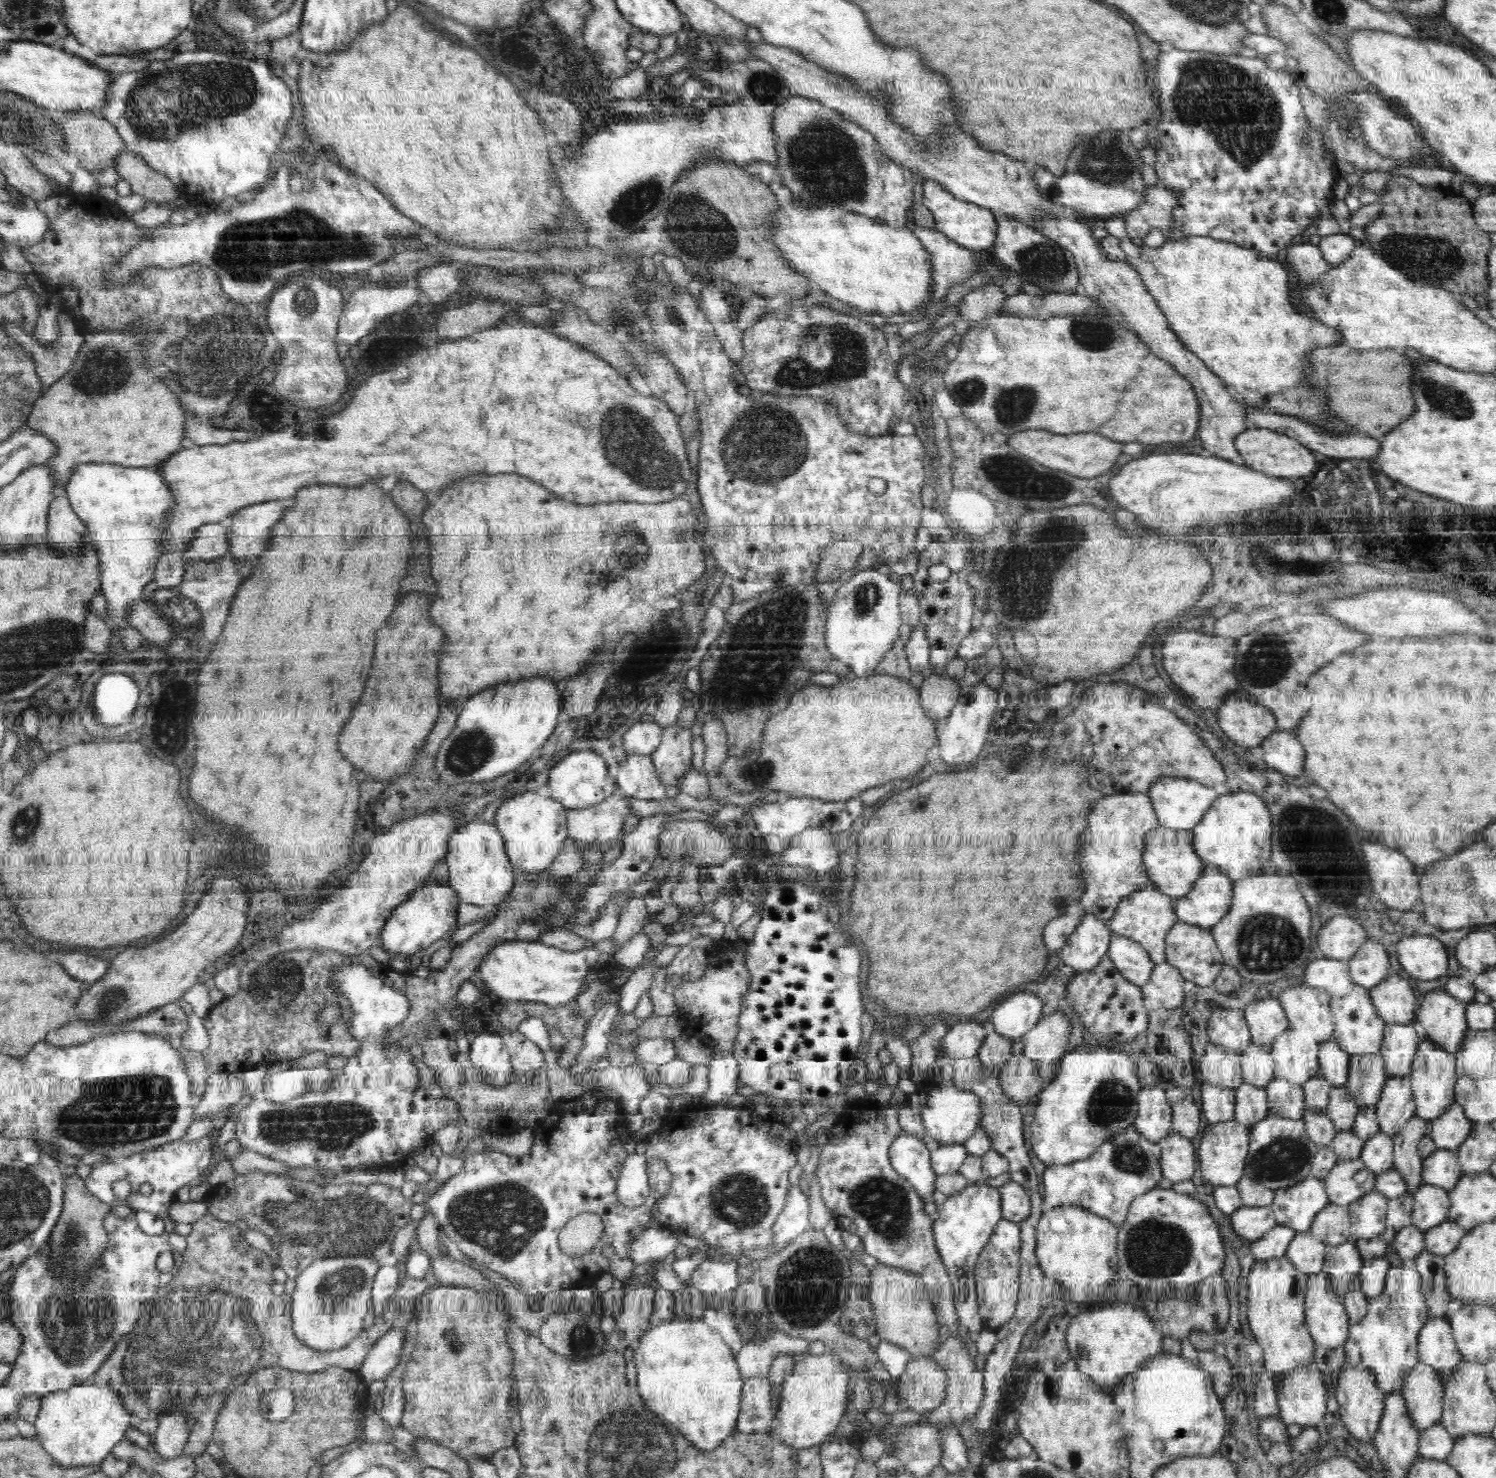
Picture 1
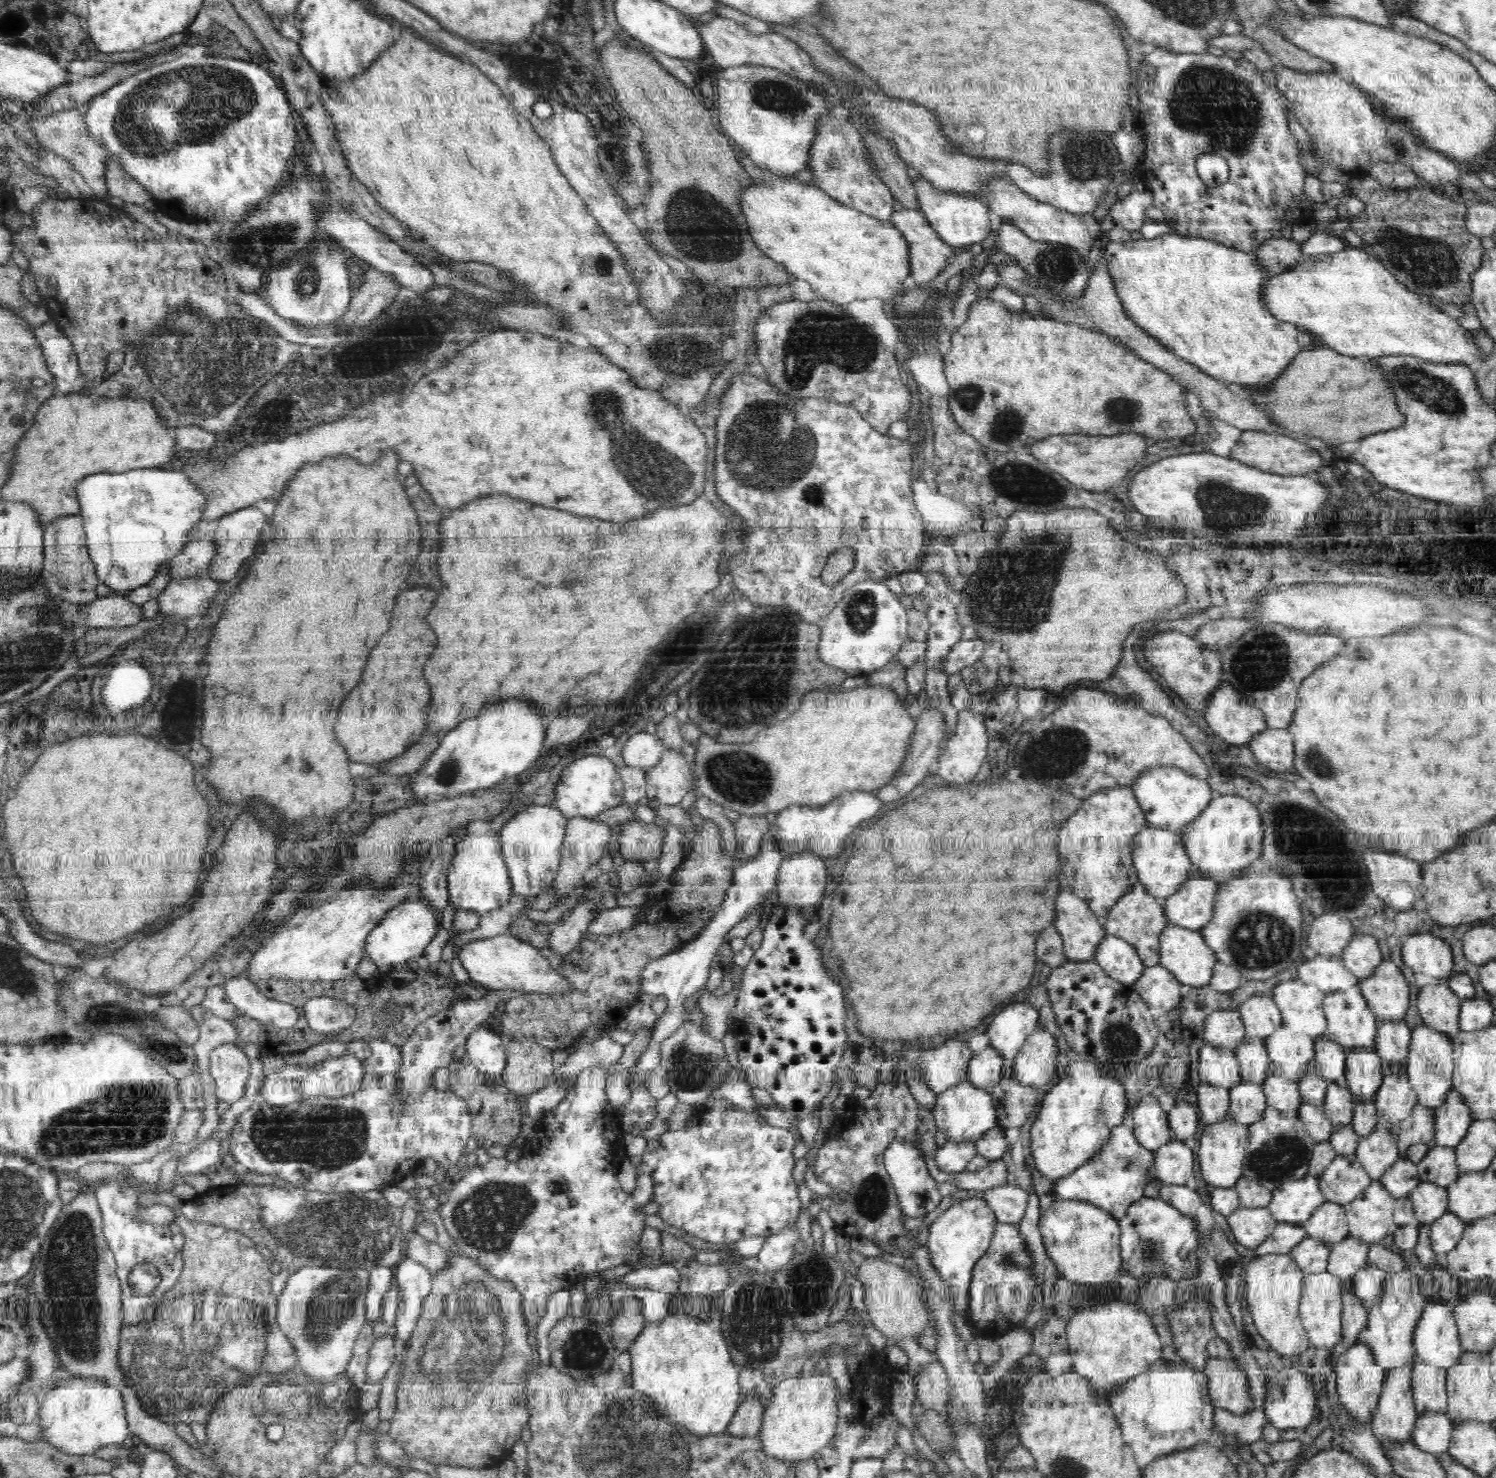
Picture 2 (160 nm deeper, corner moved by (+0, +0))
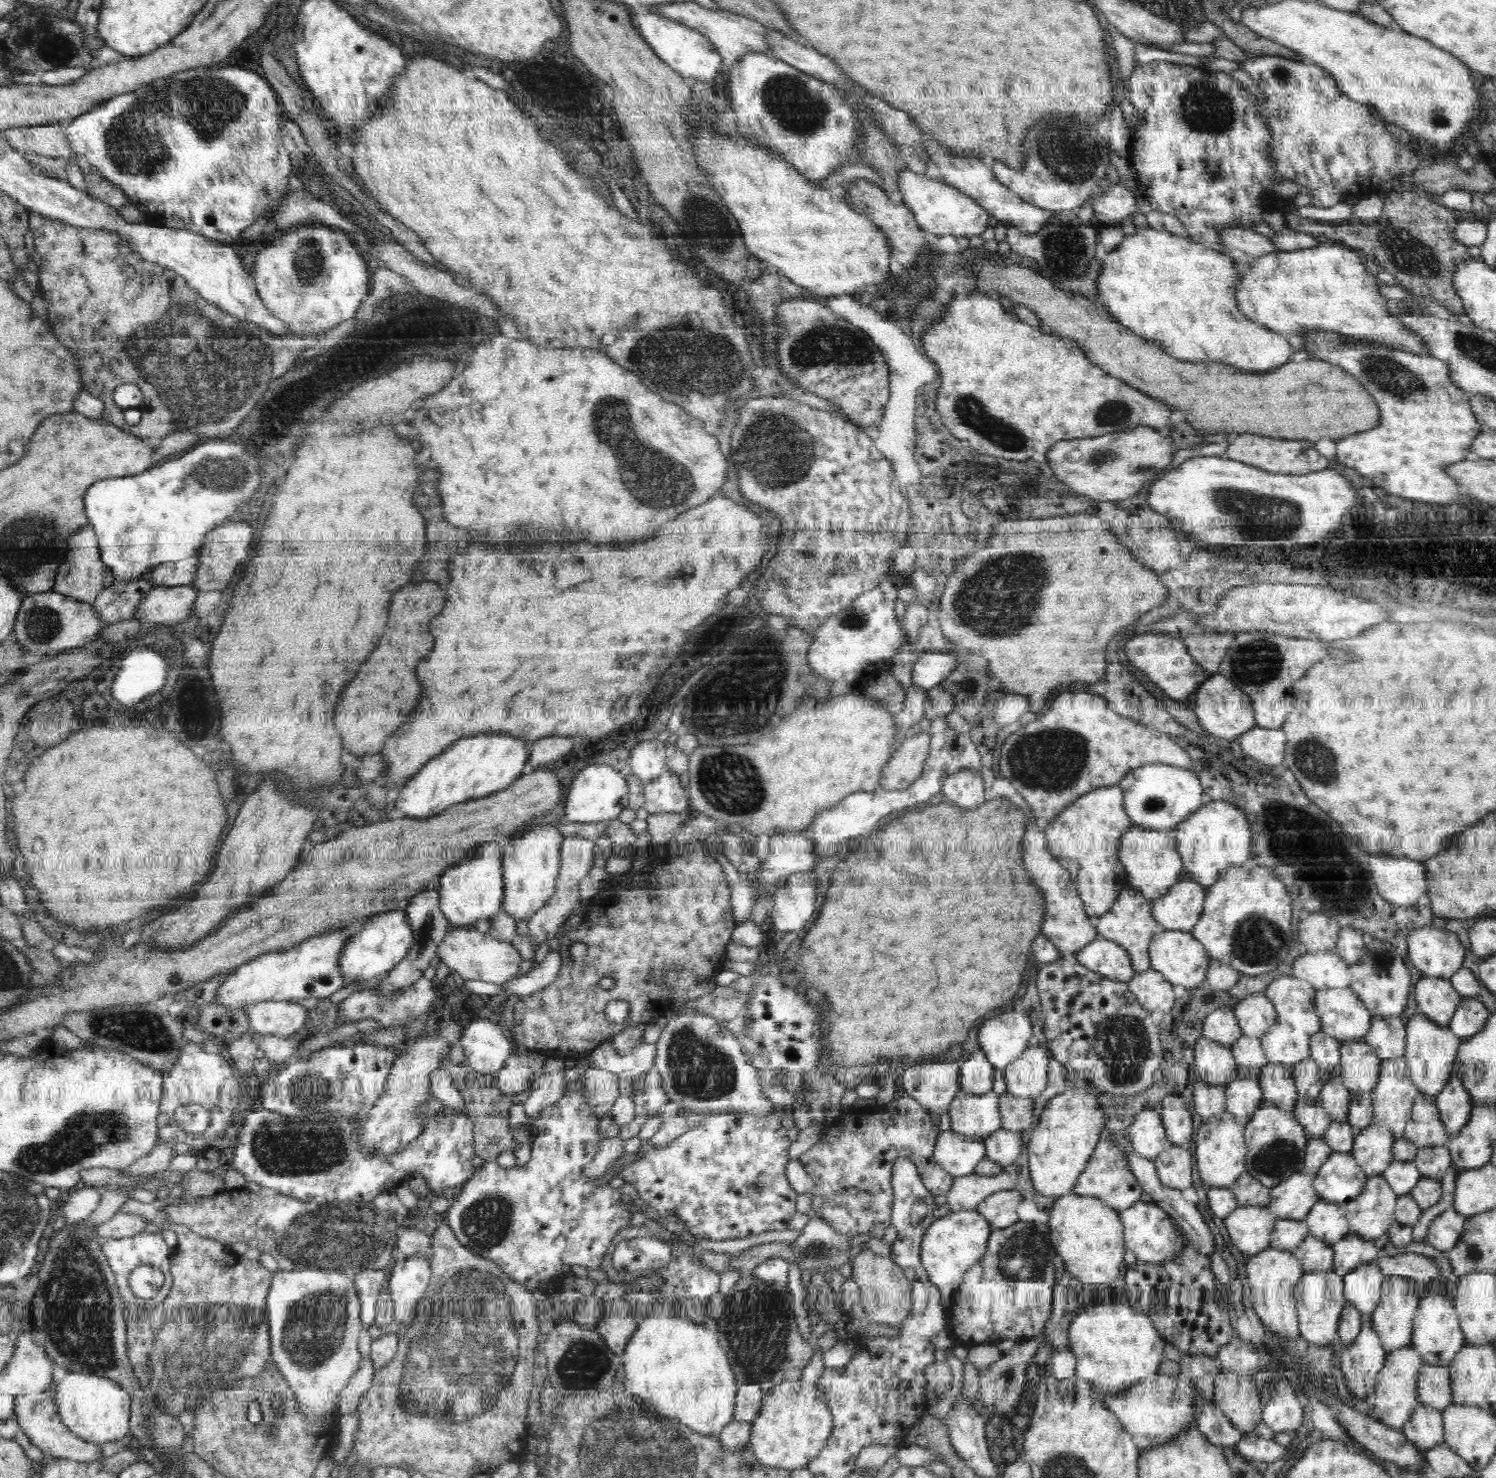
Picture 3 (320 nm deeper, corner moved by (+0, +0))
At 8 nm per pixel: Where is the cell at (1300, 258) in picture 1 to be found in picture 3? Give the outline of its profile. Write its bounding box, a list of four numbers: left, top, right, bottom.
[1220,228,1280,267]

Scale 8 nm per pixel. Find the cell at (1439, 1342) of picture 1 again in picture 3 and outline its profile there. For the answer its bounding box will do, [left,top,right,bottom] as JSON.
[1410,1281,1466,1367]

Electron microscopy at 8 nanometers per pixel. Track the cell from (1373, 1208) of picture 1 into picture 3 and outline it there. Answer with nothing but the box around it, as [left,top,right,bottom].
[1344,1174,1398,1241]

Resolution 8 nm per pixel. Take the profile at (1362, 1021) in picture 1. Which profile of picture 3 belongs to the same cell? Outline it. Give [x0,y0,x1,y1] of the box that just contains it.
[1315,986,1374,1042]

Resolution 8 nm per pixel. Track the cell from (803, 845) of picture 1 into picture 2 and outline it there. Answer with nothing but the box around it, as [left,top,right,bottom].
[773,852,829,908]

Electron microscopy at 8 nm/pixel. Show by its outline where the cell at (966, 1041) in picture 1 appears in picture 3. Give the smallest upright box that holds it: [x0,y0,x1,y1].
[902,1061,960,1116]

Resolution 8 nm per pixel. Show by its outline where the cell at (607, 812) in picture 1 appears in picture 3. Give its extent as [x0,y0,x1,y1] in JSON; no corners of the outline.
[527,836,597,944]

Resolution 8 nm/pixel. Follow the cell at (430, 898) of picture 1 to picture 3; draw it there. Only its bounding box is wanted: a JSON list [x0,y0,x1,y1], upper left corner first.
[340,909,413,980]

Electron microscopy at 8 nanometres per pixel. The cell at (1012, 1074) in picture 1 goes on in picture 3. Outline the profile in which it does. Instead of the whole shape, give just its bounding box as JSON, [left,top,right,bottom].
[999,1092,1033,1132]

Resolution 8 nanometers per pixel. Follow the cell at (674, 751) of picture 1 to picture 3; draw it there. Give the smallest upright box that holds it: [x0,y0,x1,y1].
[644,770,690,814]

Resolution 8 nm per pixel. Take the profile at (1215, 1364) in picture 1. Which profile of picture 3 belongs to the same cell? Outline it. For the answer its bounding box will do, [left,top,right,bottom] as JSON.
[1213,1371,1261,1433]

